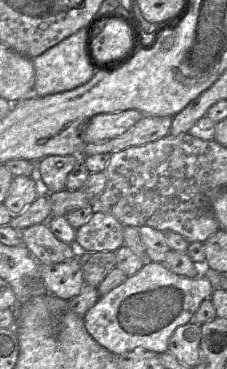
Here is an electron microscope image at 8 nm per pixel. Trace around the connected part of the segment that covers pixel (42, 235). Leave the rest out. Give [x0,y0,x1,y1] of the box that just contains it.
[20,223,78,263]

